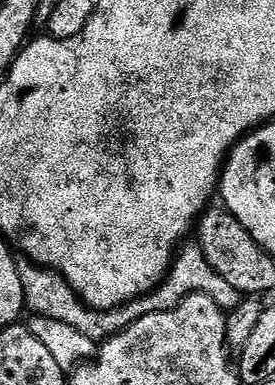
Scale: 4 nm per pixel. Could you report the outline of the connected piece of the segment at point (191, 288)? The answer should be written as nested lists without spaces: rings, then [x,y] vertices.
[[[186,244],[179,249],[165,282],[160,283],[153,292],[142,295],[135,302],[125,302],[124,305],[111,310],[91,309],[86,301],[71,288],[68,280],[64,280],[62,274],[49,270],[46,266],[37,265],[25,256],[18,258],[18,271],[20,284],[24,284],[26,310],[31,315],[48,320],[61,320],[62,323],[78,329],[83,336],[88,336],[99,344],[105,342],[107,338],[116,336],[124,328],[136,324],[136,320],[144,316],[152,316],[156,312],[168,312],[176,308],[193,294],[208,295],[218,302],[221,310],[227,312],[236,309],[244,297],[240,291],[232,288],[232,284],[228,284],[228,280],[224,280],[224,276],[220,276],[220,272],[216,272],[216,268],[212,268],[212,264],[208,262],[197,244]]]

